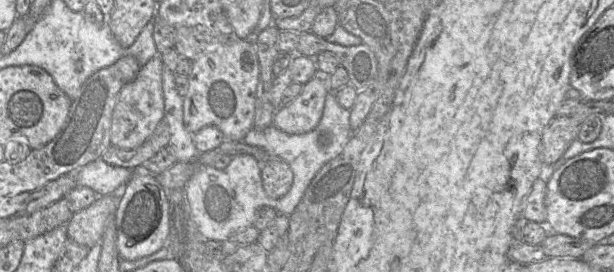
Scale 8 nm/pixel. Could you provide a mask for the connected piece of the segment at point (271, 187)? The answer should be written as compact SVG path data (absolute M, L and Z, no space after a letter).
M269 158L262 165L261 177L266 194L273 199L283 197L293 184L292 169L279 158Z

